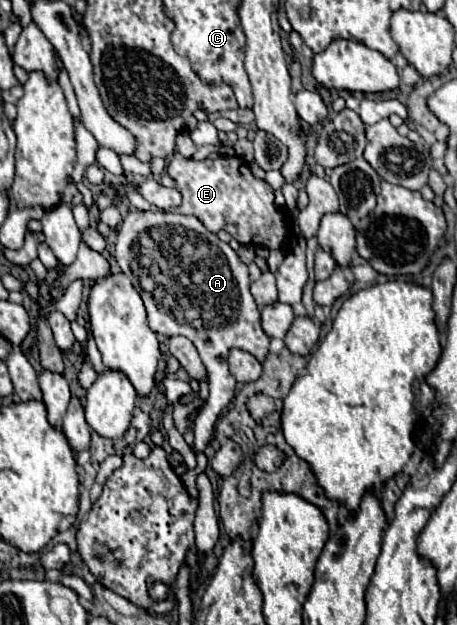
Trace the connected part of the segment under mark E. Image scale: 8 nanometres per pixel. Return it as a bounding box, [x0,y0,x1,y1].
[167,151,291,251]

